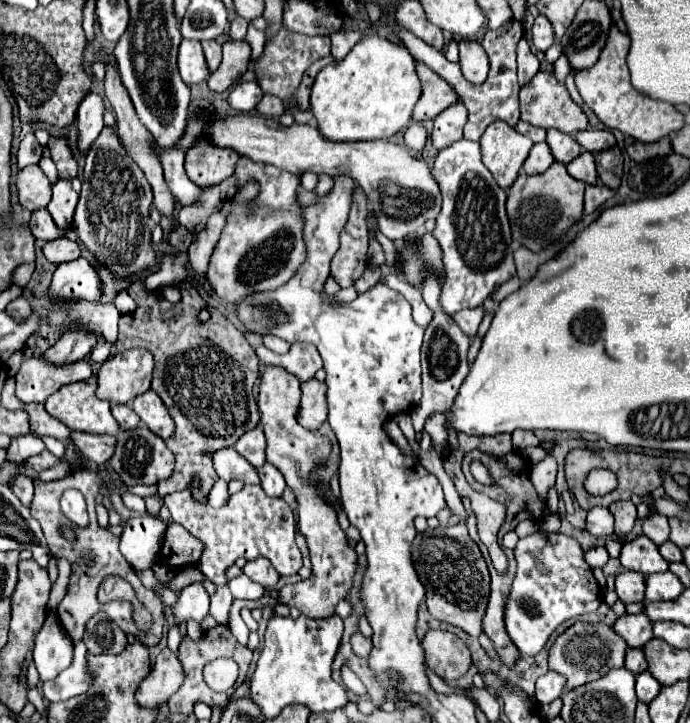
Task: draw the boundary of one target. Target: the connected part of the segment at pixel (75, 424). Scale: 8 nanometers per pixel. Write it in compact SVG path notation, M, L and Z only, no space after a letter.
M95 380L67 384L45 402L47 412L71 430L117 436L119 424L113 420L107 400L95 396Z

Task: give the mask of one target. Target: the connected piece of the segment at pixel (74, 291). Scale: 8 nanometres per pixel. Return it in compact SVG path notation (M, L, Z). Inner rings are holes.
M85 260L63 262L53 272L51 280L51 296L53 302L77 302L77 300L99 300L101 284L97 278L97 270Z

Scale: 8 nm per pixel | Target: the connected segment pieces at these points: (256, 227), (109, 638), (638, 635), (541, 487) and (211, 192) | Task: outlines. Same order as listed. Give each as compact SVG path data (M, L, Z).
M245 156L239 158L237 170L233 174L237 180L237 190L253 180L259 184L259 194L247 204L235 204L231 208L205 272L211 290L229 304L237 304L251 292L267 292L279 288L291 280L291 276L305 260L303 208L297 202L297 188L301 180L299 176L283 172L271 164L265 164L265 168L267 174L263 174L263 164L255 164Z
M99 612L89 618L83 642L91 654L117 654L127 646L127 636L107 614Z
M625 614L621 618L617 618L613 630L625 638L625 642L629 644L629 648L643 648L651 638L653 638L653 630L651 630L651 620L645 614Z
M549 454L531 468L531 482L535 484L537 492L543 496L555 484L555 476L557 476L557 460Z
M211 186L205 188L199 196L199 200L195 200L195 204L183 206L179 212L179 222L191 230L191 232L201 232L205 228L207 218L211 216L211 212L217 208L217 204L221 202L221 190L219 186Z

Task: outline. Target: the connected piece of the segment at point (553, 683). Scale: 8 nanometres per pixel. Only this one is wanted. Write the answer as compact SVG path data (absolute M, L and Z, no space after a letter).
M547 672L545 676L541 676L537 680L537 690L535 690L535 698L539 702L553 702L555 698L559 698L563 694L563 688L565 688L565 676L557 674L557 672Z

